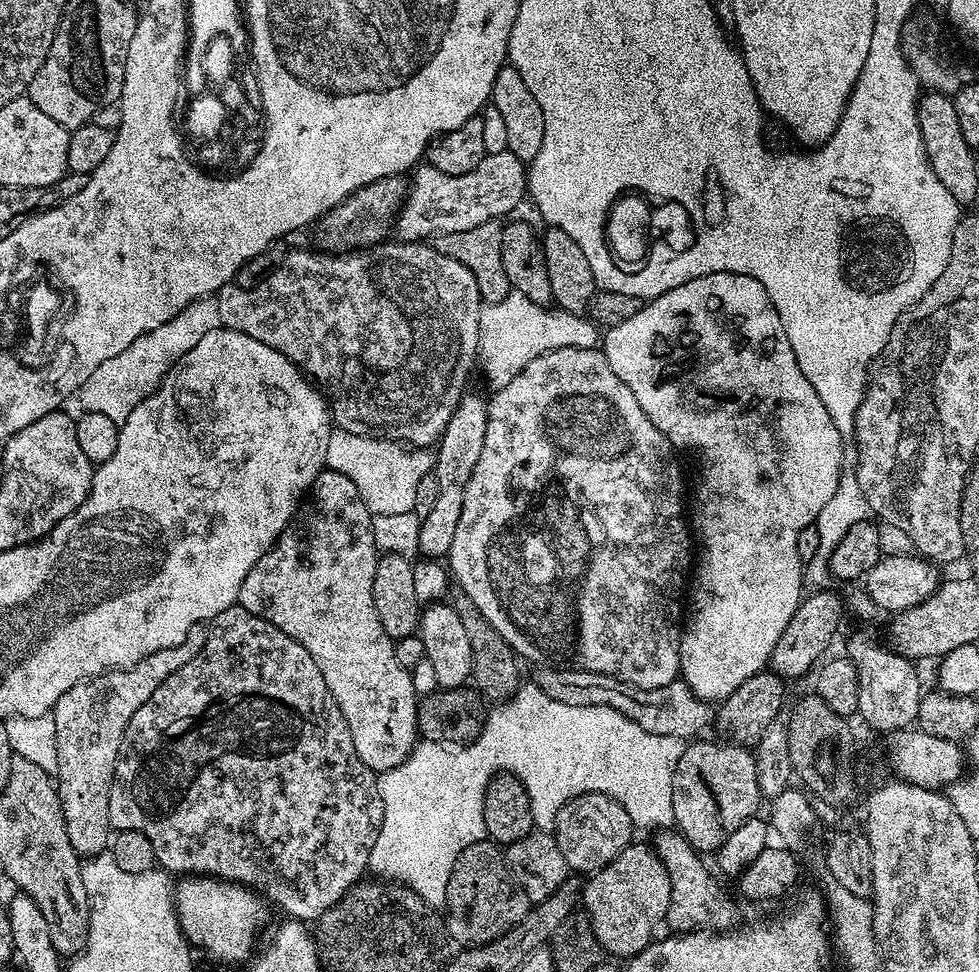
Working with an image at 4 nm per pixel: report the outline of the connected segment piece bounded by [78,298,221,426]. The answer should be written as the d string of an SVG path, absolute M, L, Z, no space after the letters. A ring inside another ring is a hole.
M205 298L190 302L170 322L164 326L158 326L156 330L150 330L150 334L142 334L142 338L134 338L128 341L128 345L122 348L118 354L104 357L102 366L82 382L78 393L80 408L94 414L106 414L117 426L123 424L126 418L130 418L130 410L138 406L166 378L166 374L179 362L194 345L200 341L210 330L221 327L220 315L215 299Z

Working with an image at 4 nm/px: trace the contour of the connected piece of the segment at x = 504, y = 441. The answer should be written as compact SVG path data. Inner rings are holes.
M599 347L550 350L546 354L531 360L518 375L510 378L510 382L506 382L506 386L495 389L491 395L488 400L486 440L482 446L482 454L478 457L478 464L474 466L474 474L470 474L470 482L466 482L466 499L462 501L462 515L458 517L458 530L454 530L454 542L450 546L446 557L447 567L450 569L455 583L456 580L460 583L459 591L463 595L468 596L470 602L474 602L474 606L478 606L478 610L486 618L486 622L490 622L490 626L494 626L494 630L498 630L498 634L502 634L502 638L516 651L516 655L521 661L533 660L536 666L569 668L579 672L606 674L639 688L670 686L670 682L674 682L680 676L682 600L679 600L676 596L682 595L681 597L683 597L685 595L684 571L687 570L688 563L691 560L693 563L694 560L694 540L693 537L692 540L688 537L688 528L684 525L683 512L686 512L686 500L684 504L684 476L680 473L679 462L676 461L676 456L678 456L677 449L673 448L671 442L664 437L662 430L658 430L658 426L654 426L654 422L650 422L650 418L646 418L645 412L642 411L642 406L638 406L638 398L634 398L634 394L630 394L630 386L626 386L626 382L622 382L622 378L618 378L618 374L614 374L614 370L610 370L610 362L606 362L604 353Z

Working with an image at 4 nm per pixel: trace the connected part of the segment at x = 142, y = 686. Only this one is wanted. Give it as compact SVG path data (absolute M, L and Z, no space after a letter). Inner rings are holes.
M205 625L194 626L182 642L142 658L142 662L133 668L103 672L92 680L75 684L52 708L50 715L58 738L58 770L54 773L58 781L56 792L60 795L70 846L74 846L80 857L98 856L109 847L110 786L130 718L140 709L142 702L146 702L146 698L150 698L170 674L174 674L174 670L186 666L186 662L202 650L207 637Z

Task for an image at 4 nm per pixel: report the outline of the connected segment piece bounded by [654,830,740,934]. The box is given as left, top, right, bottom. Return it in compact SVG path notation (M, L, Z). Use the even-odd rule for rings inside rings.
M660 830L655 833L656 857L666 866L670 874L670 906L666 924L676 934L701 930L732 930L737 927L740 912L736 904L724 893L724 888L712 877L713 869L703 864L701 853L697 852L685 836L676 830Z

